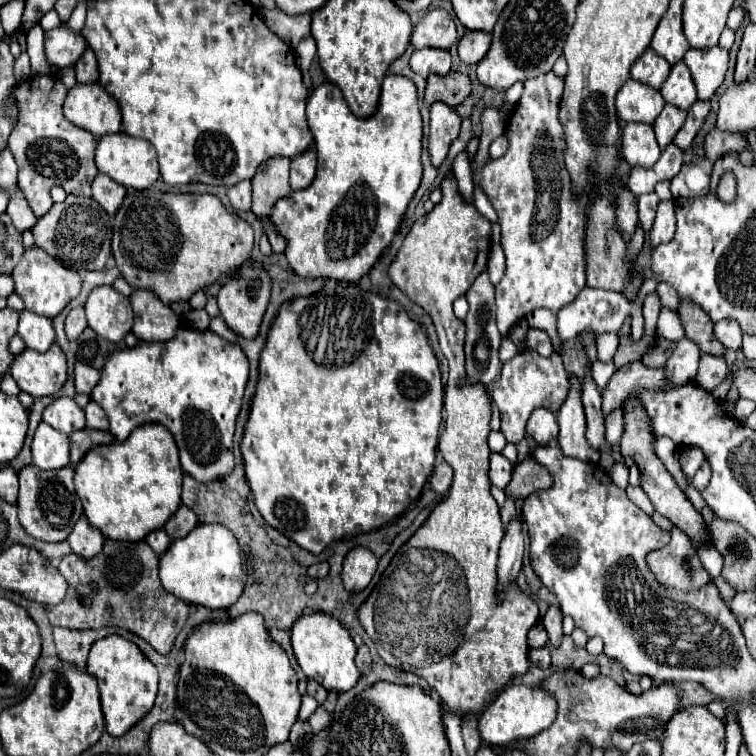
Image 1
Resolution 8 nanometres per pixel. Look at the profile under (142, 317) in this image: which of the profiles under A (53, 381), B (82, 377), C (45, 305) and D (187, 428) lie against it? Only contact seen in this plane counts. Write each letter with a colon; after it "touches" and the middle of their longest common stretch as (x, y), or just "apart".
A: apart
B: apart
C: apart
D: touches (163, 341)

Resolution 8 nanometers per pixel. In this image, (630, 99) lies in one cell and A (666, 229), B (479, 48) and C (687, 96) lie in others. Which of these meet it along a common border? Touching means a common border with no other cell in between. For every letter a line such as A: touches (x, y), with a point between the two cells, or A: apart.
A: apart
B: apart
C: touches (662, 96)

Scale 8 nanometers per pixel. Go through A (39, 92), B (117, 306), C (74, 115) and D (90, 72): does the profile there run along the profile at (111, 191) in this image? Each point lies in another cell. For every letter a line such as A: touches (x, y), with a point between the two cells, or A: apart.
A: touches (92, 184)
B: apart
C: apart
D: apart

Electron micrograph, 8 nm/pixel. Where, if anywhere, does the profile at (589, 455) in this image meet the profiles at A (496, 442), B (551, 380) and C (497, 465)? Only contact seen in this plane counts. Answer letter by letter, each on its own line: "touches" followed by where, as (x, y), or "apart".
A: apart
B: touches (566, 396)
C: apart

